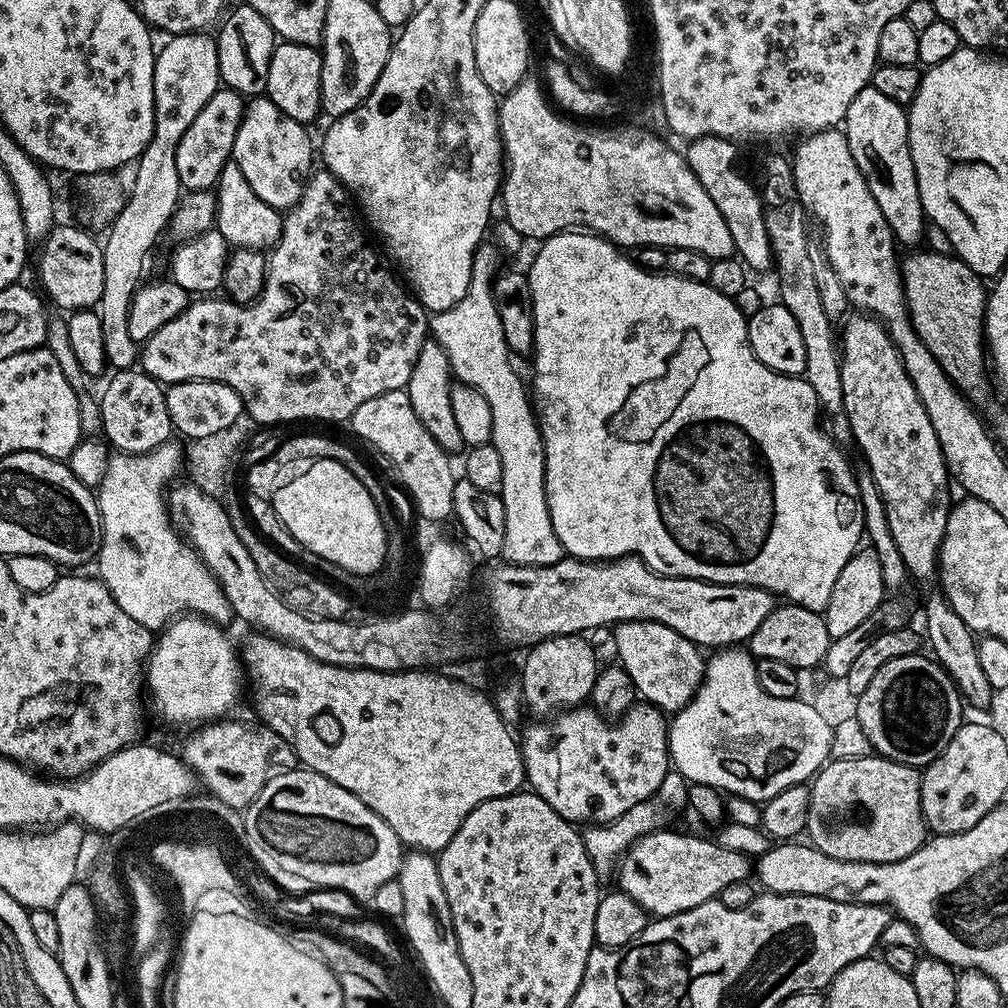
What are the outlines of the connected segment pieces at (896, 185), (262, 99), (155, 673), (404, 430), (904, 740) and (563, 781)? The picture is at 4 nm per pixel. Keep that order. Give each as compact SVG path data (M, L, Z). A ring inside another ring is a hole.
M870 86L863 88L854 98L854 102L850 102L850 110L846 110L842 131L848 140L850 154L854 154L854 162L858 162L858 170L862 170L862 178L866 178L866 186L870 186L870 194L874 194L874 202L878 202L878 210L882 210L882 218L886 218L893 237L901 245L918 242L920 244L924 240L926 217L922 198L918 194L918 178L914 170L914 158L910 154L908 113L905 105L885 98L882 94L878 94L878 90L874 90Z
M261 94L245 103L238 134L234 134L232 160L242 170L246 182L250 182L254 194L272 208L287 210L302 198L304 185L314 168L308 131L305 125L282 114L267 95Z
M185 614L177 616L155 637L152 651L146 661L146 692L150 697L150 708L168 724L191 729L227 717L228 712L240 700L240 687L246 684L246 672L241 657L232 649L223 627L205 620L202 616Z
M405 389L390 390L386 394L378 394L378 398L362 402L362 406L354 410L350 427L396 467L401 482L412 491L422 519L444 520L452 516L457 473L452 473L449 453L438 446L438 442L430 438L430 430L418 422L418 414L414 414L414 406L410 406Z
M928 654L890 658L890 662L870 678L855 704L855 718L862 730L866 730L873 753L921 770L946 750L950 738L954 738L961 726L960 715L965 708L952 677Z
M637 702L624 713L623 716L616 719L608 719L600 715L595 708L591 706L577 706L567 710L561 710L551 718L545 719L543 722L532 722L528 729L524 732L524 737L519 737L520 754L524 759L524 774L526 784L533 792L537 792L540 797L549 806L553 808L562 818L572 821L577 826L591 826L593 824L608 824L614 818L622 818L622 814L626 814L626 810L630 810L633 806L638 806L638 802L655 797L660 791L662 782L666 778L666 774L670 771L670 757L668 754L668 725L665 713L659 708L655 708L653 704L647 702Z

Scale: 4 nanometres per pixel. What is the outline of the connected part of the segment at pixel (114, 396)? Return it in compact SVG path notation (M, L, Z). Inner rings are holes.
M135 367L113 371L104 393L99 393L100 432L117 453L141 456L173 439L170 410L166 410L166 388L160 381Z

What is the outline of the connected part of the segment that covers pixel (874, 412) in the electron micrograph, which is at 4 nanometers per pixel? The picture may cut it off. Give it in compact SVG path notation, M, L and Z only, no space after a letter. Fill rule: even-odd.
M852 314L843 321L844 333L838 336L839 362L844 399L843 419L848 420L855 447L860 447L863 463L872 471L874 482L882 494L886 518L890 522L890 534L894 534L894 546L908 569L913 581L928 580L937 575L940 558L940 543L946 534L946 522L950 511L948 467L944 465L944 455L930 426L930 414L906 374L904 359L894 346L890 334L883 323L871 314Z

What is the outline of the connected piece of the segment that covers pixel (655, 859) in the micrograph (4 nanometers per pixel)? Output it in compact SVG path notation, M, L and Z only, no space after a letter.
M657 830L647 832L639 840L635 840L628 851L620 857L614 872L619 891L625 892L638 906L642 906L649 917L659 918L682 914L694 906L702 906L702 902L717 899L720 891L730 882L742 882L753 875L754 864L746 854L738 854L738 850L726 850L726 846L717 844L715 839L704 836L687 836L684 832L664 832Z

